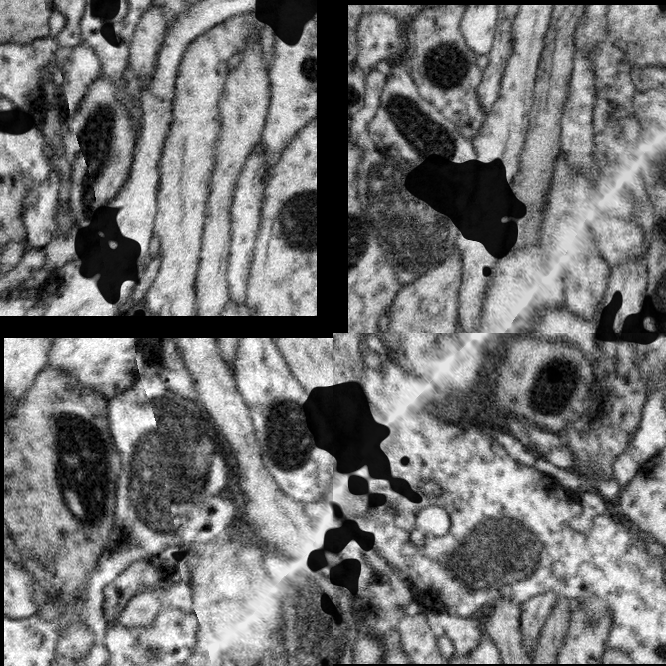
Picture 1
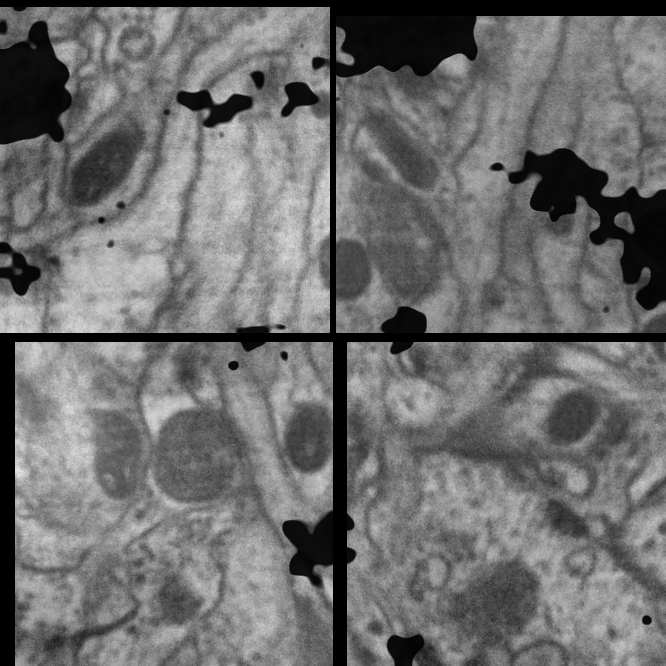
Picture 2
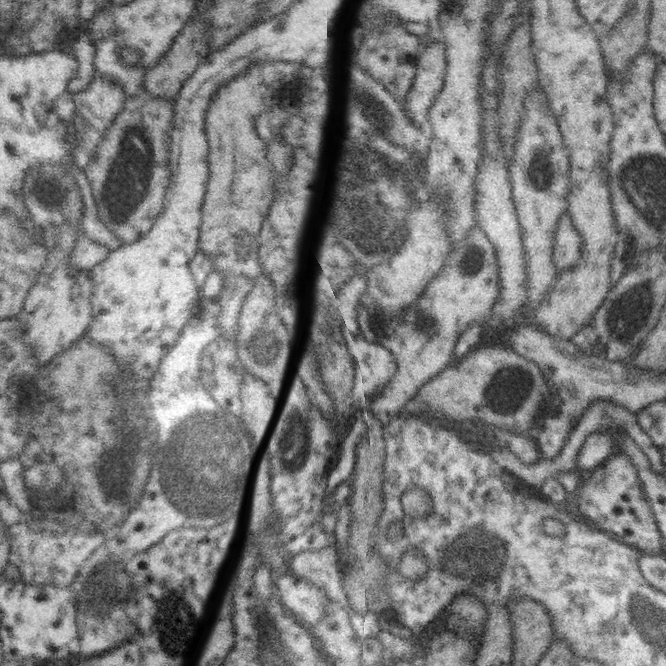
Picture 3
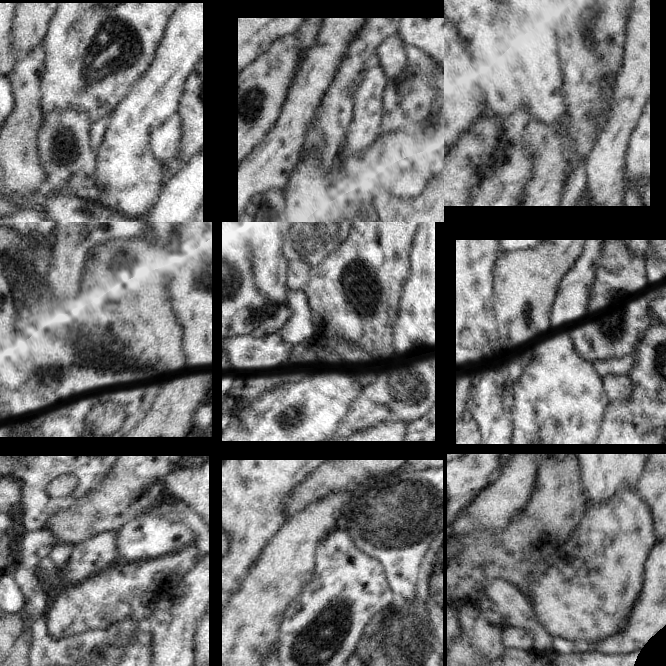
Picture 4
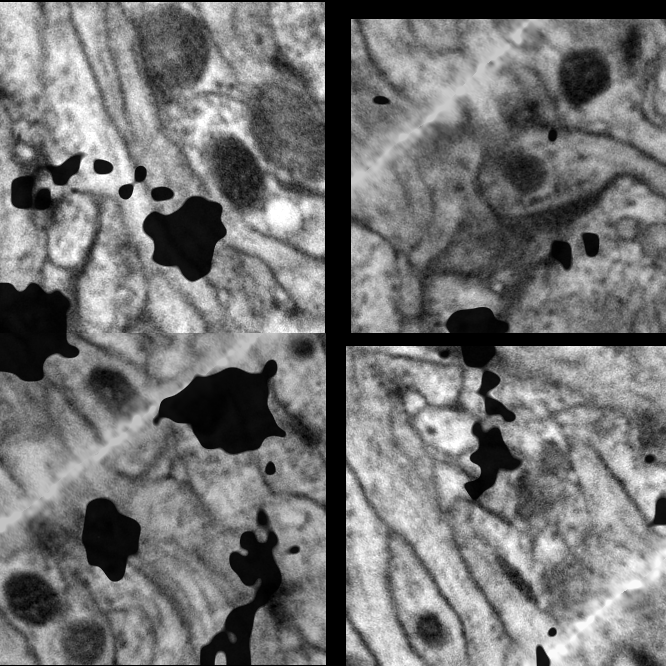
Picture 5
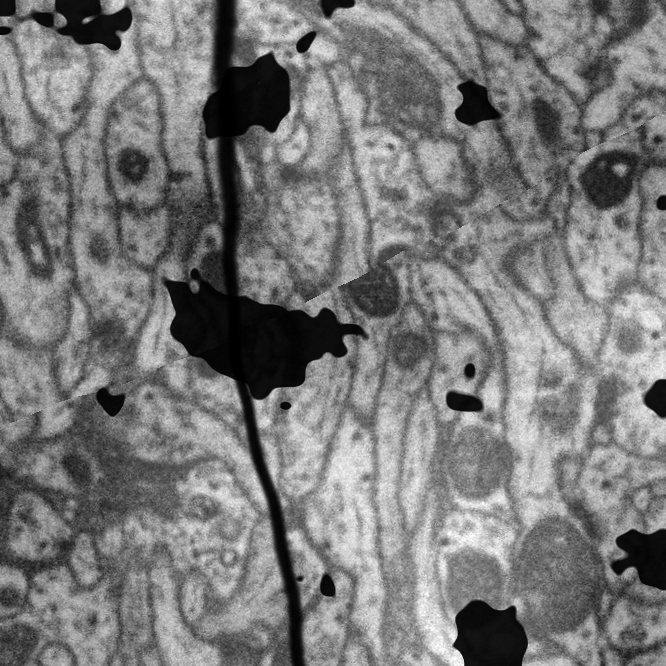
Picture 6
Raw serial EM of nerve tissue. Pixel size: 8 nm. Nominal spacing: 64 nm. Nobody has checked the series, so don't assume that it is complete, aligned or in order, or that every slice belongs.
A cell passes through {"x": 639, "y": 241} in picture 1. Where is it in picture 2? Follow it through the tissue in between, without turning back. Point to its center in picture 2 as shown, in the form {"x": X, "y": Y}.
{"x": 595, "y": 290}

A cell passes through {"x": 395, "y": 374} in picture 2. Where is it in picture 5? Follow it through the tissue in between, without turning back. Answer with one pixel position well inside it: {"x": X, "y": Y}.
{"x": 622, "y": 665}

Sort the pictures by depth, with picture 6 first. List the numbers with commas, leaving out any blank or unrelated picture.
6, 5, 4, 3, 2, 1

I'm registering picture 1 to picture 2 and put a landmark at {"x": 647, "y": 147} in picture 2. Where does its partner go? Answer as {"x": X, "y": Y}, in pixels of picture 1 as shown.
{"x": 639, "y": 94}

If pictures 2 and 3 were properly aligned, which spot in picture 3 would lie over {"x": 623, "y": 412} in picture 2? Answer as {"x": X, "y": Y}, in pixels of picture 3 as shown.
{"x": 561, "y": 389}

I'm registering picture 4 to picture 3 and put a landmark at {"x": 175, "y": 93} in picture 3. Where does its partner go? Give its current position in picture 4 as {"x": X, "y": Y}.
{"x": 610, "y": 246}

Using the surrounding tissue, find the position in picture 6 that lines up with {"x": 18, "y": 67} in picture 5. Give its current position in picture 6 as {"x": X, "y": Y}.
{"x": 307, "y": 421}

